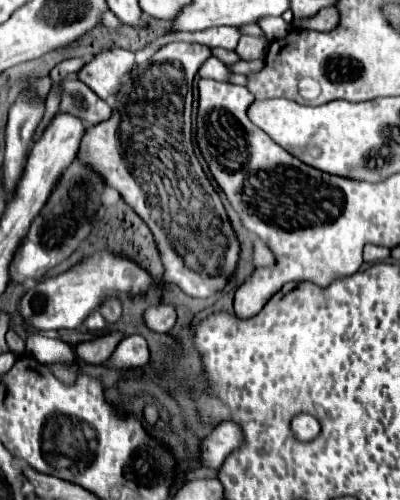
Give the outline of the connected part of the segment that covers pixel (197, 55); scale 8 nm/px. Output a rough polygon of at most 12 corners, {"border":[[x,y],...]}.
{"border":[[171,42],[159,54],[181,64],[187,86],[203,62],[213,56],[209,46]]}

